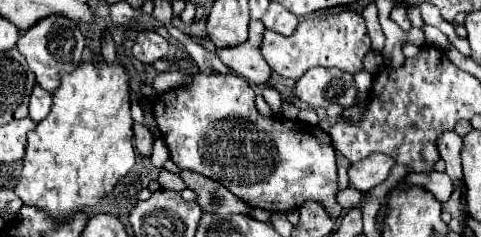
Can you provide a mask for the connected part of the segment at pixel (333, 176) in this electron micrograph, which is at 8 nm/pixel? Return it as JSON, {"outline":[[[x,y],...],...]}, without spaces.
{"outline":[[[193,72],[193,82],[187,86],[171,88],[159,94],[153,102],[153,116],[159,132],[169,148],[171,160],[181,170],[199,172],[239,196],[251,208],[263,208],[269,212],[289,212],[299,208],[307,200],[323,204],[327,214],[337,220],[341,206],[337,204],[337,164],[335,148],[327,132],[319,126],[309,126],[299,120],[287,120],[281,116],[265,118],[255,108],[255,92],[247,80],[237,74],[215,74],[215,72]]]}

